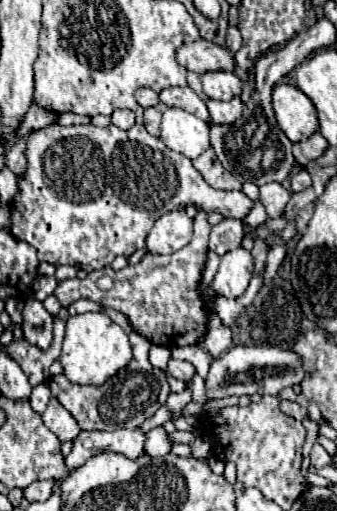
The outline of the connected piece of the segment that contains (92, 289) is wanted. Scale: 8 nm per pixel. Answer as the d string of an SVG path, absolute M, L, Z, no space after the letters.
M194 217L194 237L186 247L170 255L146 253L140 263L128 265L120 271L110 271L110 279L114 283L112 289L100 289L96 281L104 277L104 271L94 271L86 279L76 277L62 281L56 287L54 295L62 307L70 307L74 301L86 297L104 307L120 311L130 319L132 329L154 345L164 345L170 349L196 345L204 339L208 327L208 307L206 297L200 291L200 281L208 259L210 231L212 225L206 217Z

